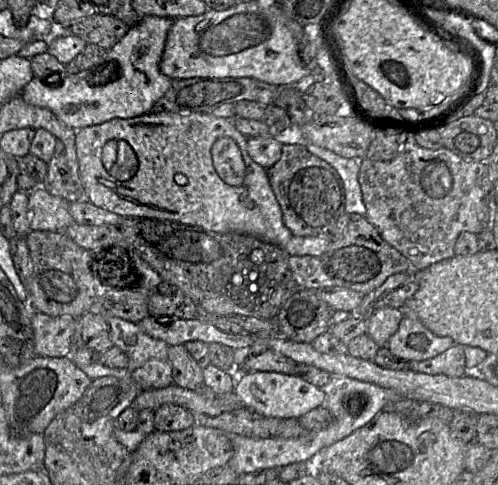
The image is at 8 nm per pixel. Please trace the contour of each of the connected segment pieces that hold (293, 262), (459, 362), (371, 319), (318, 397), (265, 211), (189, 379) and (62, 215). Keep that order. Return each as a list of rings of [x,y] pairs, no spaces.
[[[289,256],[289,266],[299,287],[321,289],[334,286],[334,281],[325,272],[320,257]]]
[[[454,345],[434,358],[409,362],[408,370],[429,375],[461,377],[468,373],[464,348]]]
[[[381,307],[367,318],[368,334],[379,347],[385,347],[389,338],[397,331],[403,318],[403,311],[398,308]]]
[[[271,371],[240,373],[236,377],[234,392],[245,407],[268,418],[299,419],[325,405],[323,390],[294,374]]]
[[[148,112],[135,118],[114,118],[101,124],[77,130],[76,154],[86,199],[95,206],[118,214],[123,218],[138,217],[177,221],[184,225],[199,227],[210,232],[239,233],[254,236],[284,248],[293,235],[284,224],[281,207],[271,188],[267,170],[255,163],[249,156],[246,149],[247,137],[235,128],[232,120],[216,117],[213,114]]]
[[[184,345],[169,346],[168,359],[172,368],[174,385],[190,390],[201,389],[204,383],[203,369],[192,358]]]
[[[43,187],[29,192],[29,226],[33,231],[65,231],[75,223],[69,210],[70,203],[50,194]]]

